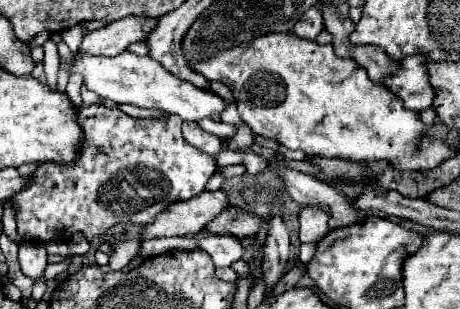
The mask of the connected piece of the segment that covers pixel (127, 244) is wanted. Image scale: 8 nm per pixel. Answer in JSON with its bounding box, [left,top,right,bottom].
[110,239,140,271]

